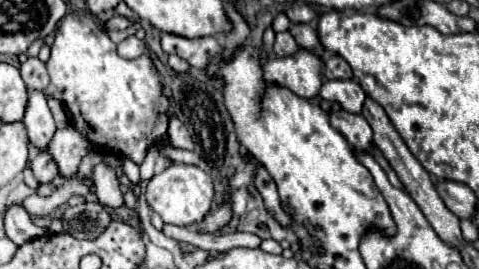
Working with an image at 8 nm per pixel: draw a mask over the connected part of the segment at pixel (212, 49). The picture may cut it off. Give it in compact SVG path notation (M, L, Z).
M161 33L161 45L167 55L175 53L187 59L191 67L197 67L197 69L205 69L207 61L215 57L217 53L221 53L219 41L211 35L189 39L189 37L181 37L175 33Z

